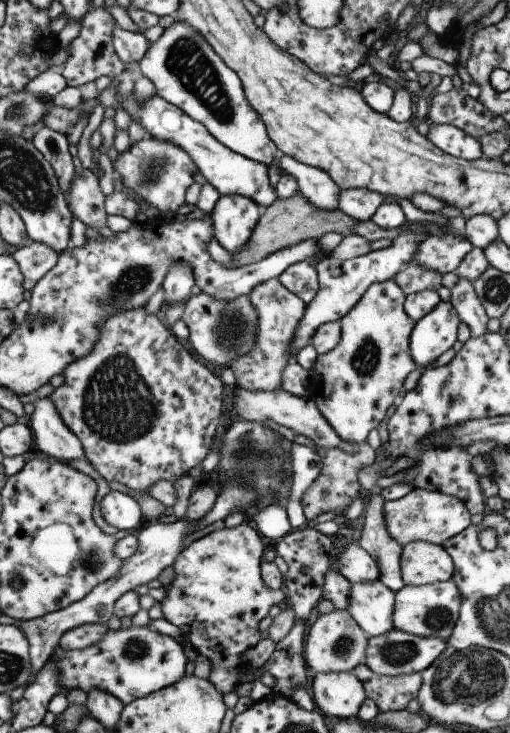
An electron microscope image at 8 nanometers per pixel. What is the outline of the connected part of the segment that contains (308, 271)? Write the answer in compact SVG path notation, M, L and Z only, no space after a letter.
M306 260L286 268L279 279L292 294L298 296L306 304L316 296L320 286L316 267Z

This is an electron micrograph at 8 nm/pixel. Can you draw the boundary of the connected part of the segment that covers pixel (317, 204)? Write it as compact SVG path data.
M284 154L277 160L277 164L282 173L288 173L296 179L299 193L303 194L314 208L338 210L341 189L324 170L296 162L294 158Z

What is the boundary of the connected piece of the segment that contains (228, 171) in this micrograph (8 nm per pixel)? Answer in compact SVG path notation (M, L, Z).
M155 95L150 100L138 104L131 96L122 106L126 108L131 118L134 118L134 122L138 122L144 130L148 130L149 136L176 144L182 150L186 150L188 156L192 156L192 160L196 162L198 171L221 195L240 194L251 198L262 210L278 200L276 190L270 184L269 167L230 150L225 144L216 140L205 126L192 120L172 103Z

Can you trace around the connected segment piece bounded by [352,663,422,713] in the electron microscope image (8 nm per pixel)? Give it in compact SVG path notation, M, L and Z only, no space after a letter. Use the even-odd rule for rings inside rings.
M364 663L358 664L352 672L362 682L367 698L374 700L380 713L406 709L408 702L417 698L422 684L420 672L391 677L376 674Z

